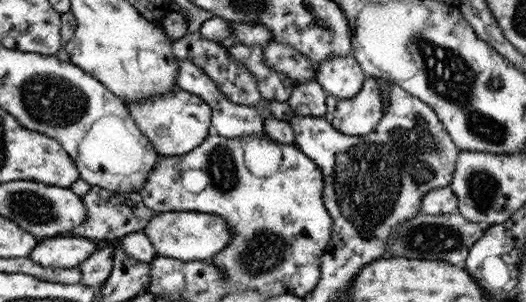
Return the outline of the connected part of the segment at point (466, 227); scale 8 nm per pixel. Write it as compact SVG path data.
M419 212L391 228L391 238L387 238L389 244L385 253L389 258L427 259L463 267L468 249L483 235L483 232L484 226L471 223L457 213L426 215Z

